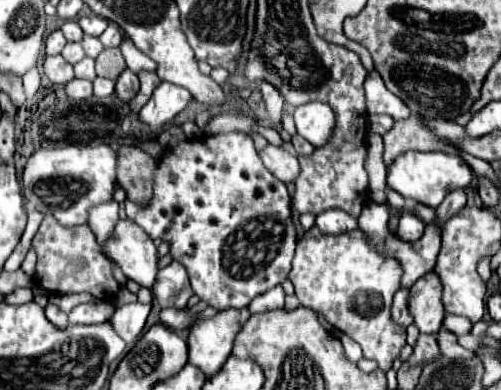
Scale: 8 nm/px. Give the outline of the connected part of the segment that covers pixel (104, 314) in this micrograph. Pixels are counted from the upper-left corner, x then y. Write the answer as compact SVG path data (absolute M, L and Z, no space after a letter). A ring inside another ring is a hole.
M100 301L100 303L76 305L68 317L70 317L72 325L98 325L98 323L110 321L112 313L114 313L112 303Z

